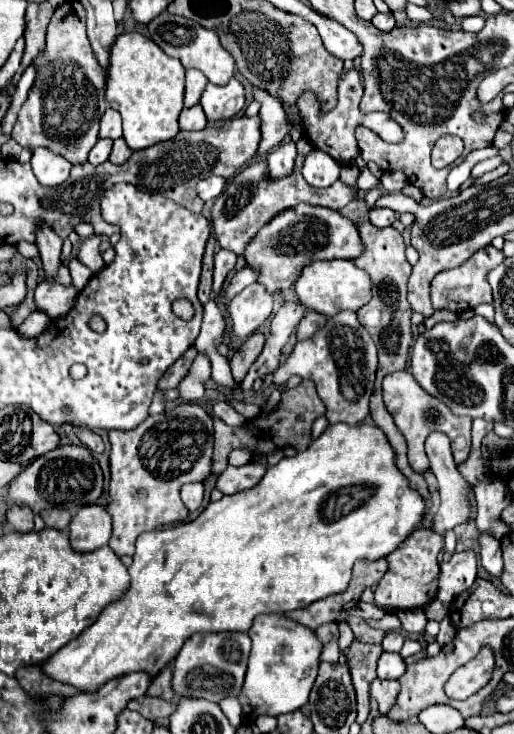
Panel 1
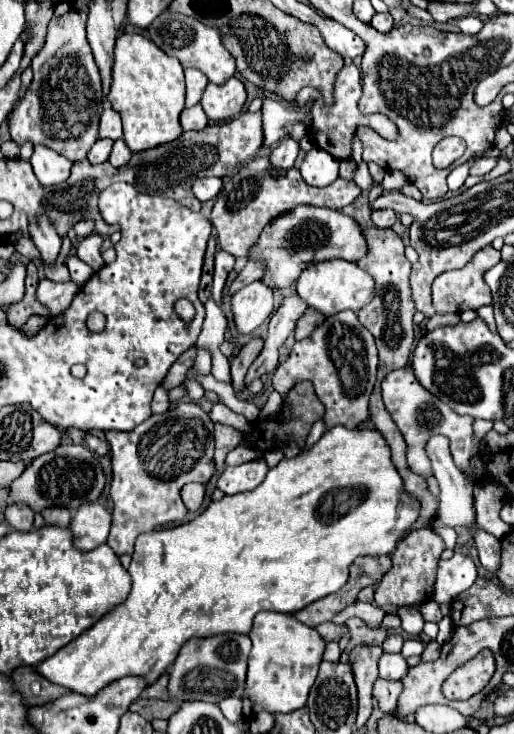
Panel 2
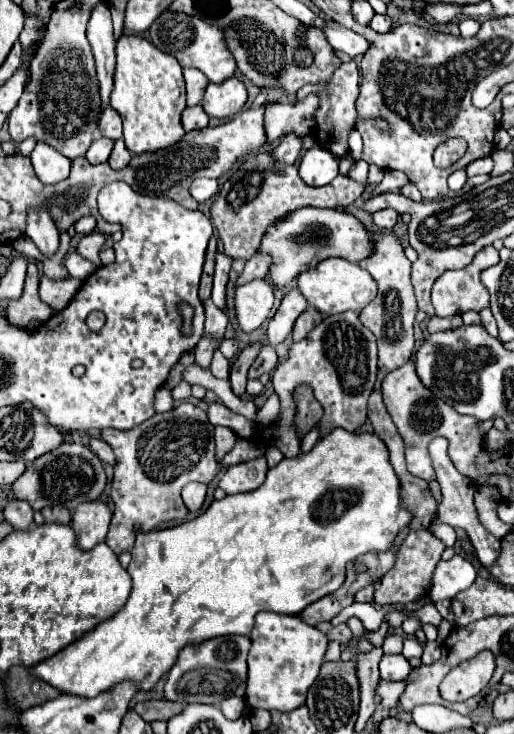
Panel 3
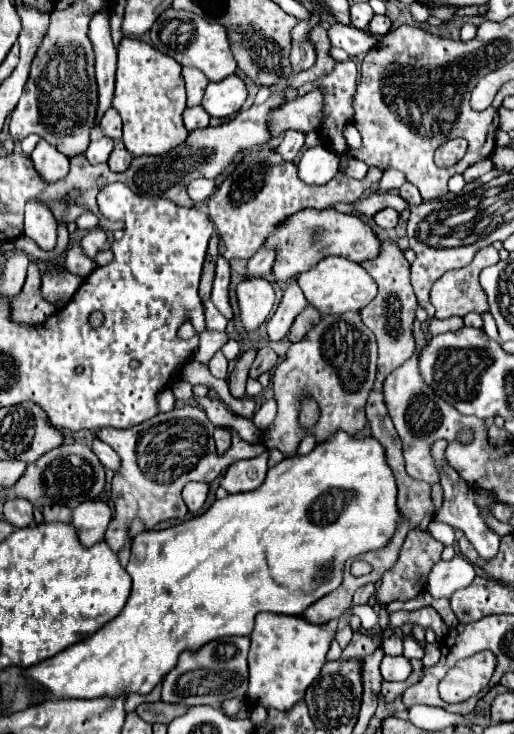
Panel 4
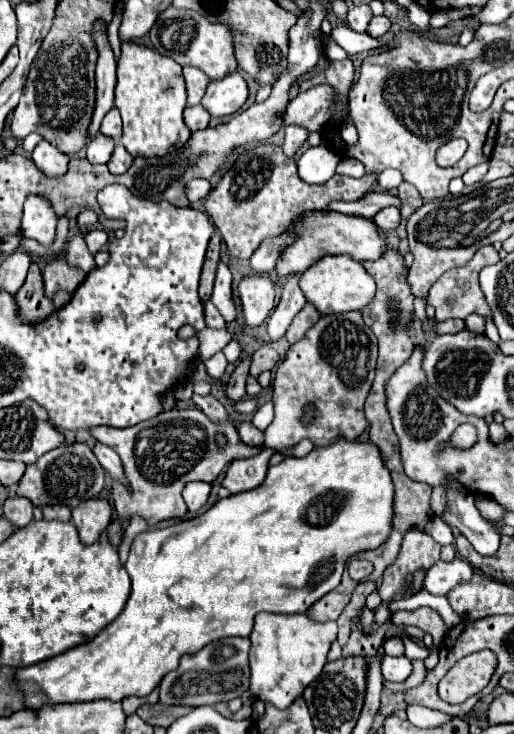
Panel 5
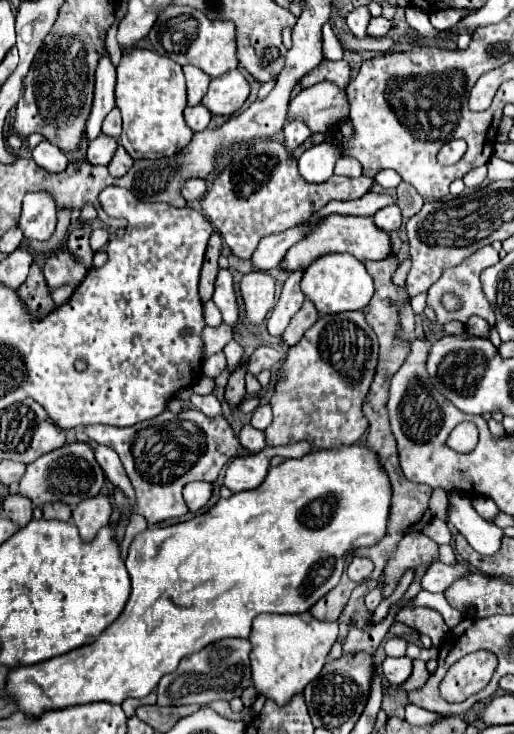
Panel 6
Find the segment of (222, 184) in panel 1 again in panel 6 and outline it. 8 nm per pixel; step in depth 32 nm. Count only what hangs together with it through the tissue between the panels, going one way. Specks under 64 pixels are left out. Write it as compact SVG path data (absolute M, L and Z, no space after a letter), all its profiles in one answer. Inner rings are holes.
M190 180L190 182L186 182L186 186L182 188L182 196L184 196L188 202L192 202L192 200L200 200L206 190L208 190L208 182L206 182L206 180Z

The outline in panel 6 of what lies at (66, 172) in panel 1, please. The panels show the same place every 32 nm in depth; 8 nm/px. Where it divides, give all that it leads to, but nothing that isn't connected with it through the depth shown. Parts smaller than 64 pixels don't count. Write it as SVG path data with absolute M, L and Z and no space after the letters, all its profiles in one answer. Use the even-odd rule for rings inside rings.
M42 140L34 150L32 150L32 158L34 162L44 168L48 174L60 174L66 170L68 166L68 158L64 156L64 152L60 152L54 144L50 144L48 140Z

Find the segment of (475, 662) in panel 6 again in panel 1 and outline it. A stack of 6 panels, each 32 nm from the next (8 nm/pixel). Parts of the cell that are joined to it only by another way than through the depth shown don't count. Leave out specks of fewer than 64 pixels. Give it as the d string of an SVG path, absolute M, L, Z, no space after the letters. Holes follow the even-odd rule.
M484 646L474 660L458 668L444 686L449 698L465 700L482 689L490 680L494 670L494 652Z

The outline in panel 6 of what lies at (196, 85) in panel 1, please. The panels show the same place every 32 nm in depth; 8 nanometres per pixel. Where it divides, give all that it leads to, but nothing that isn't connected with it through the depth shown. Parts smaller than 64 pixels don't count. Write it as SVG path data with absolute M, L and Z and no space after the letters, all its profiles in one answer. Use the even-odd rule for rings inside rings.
M190 64L184 66L184 76L186 76L186 86L188 86L188 106L196 106L196 104L200 104L200 100L204 98L206 90L208 90L210 76Z

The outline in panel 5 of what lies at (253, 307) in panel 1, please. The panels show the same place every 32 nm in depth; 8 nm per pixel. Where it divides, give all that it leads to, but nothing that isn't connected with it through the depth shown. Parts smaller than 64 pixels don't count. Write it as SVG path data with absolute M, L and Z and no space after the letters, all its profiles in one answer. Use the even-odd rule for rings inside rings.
M246 276L238 286L246 326L260 326L274 308L274 284L266 276Z

